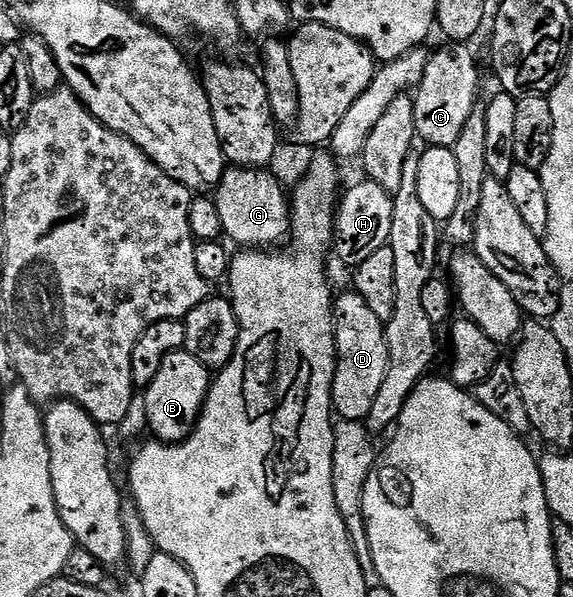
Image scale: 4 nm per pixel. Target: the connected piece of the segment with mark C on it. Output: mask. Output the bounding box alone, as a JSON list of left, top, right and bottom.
[414,44,479,147]

